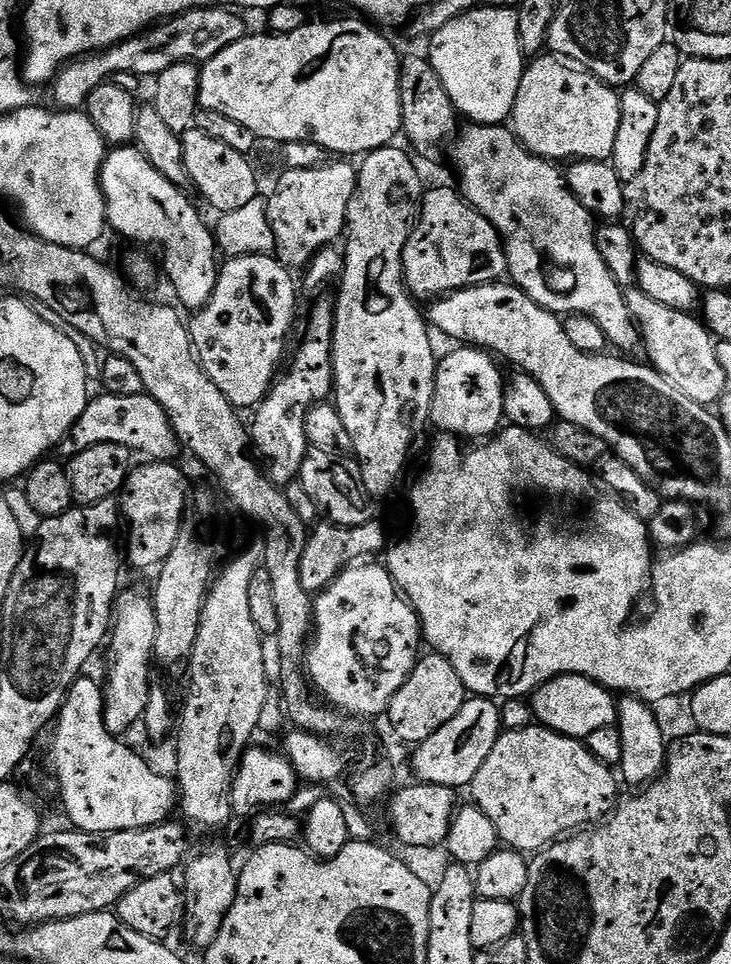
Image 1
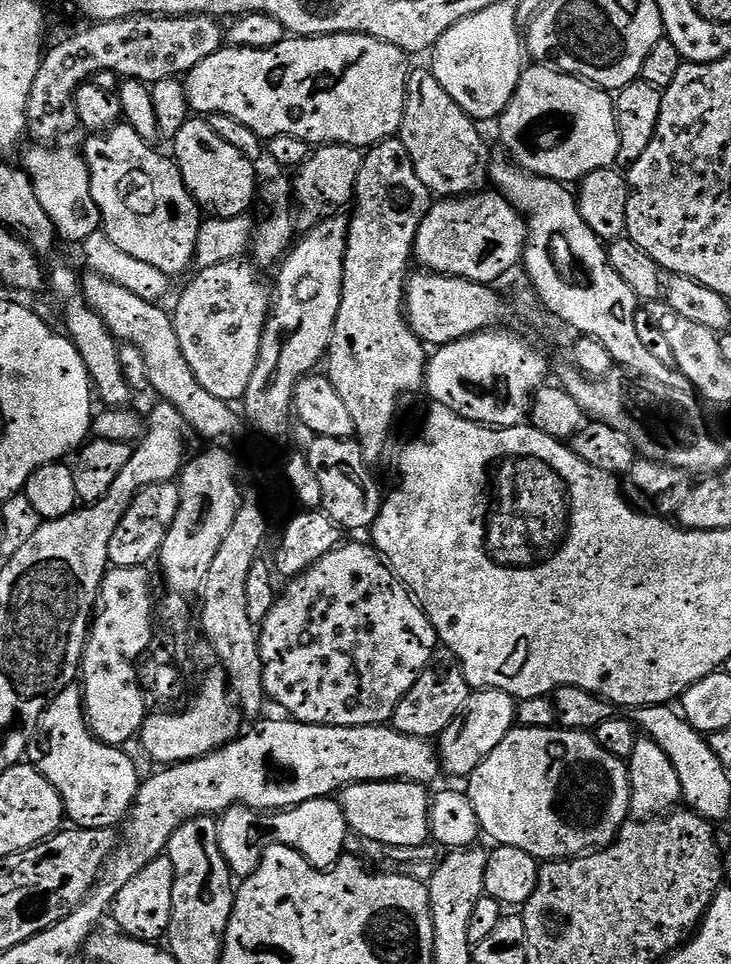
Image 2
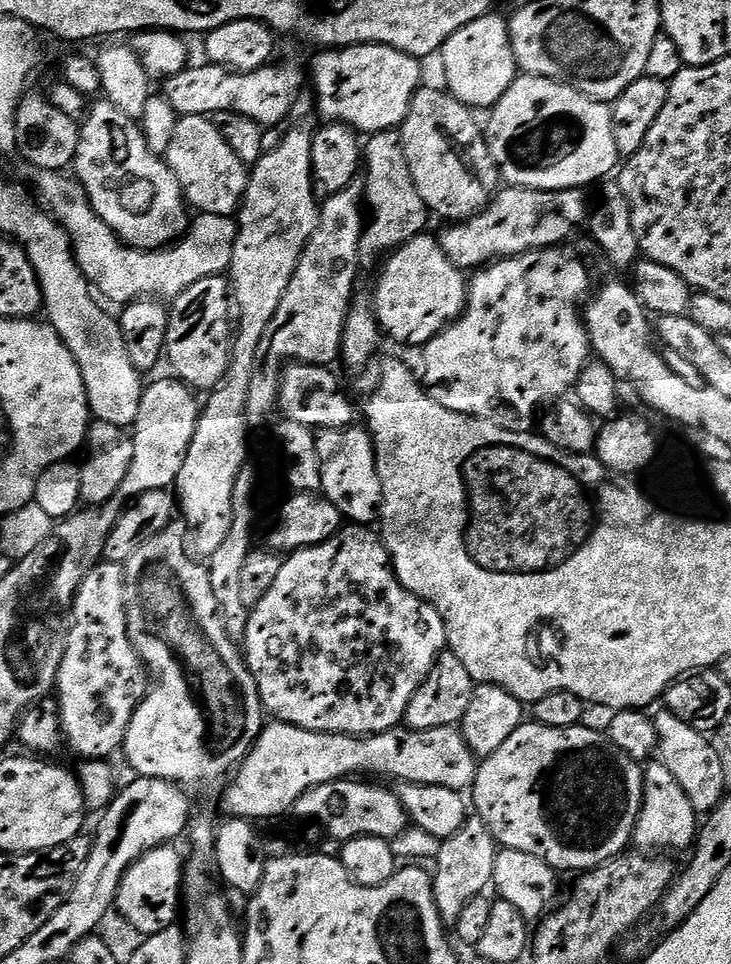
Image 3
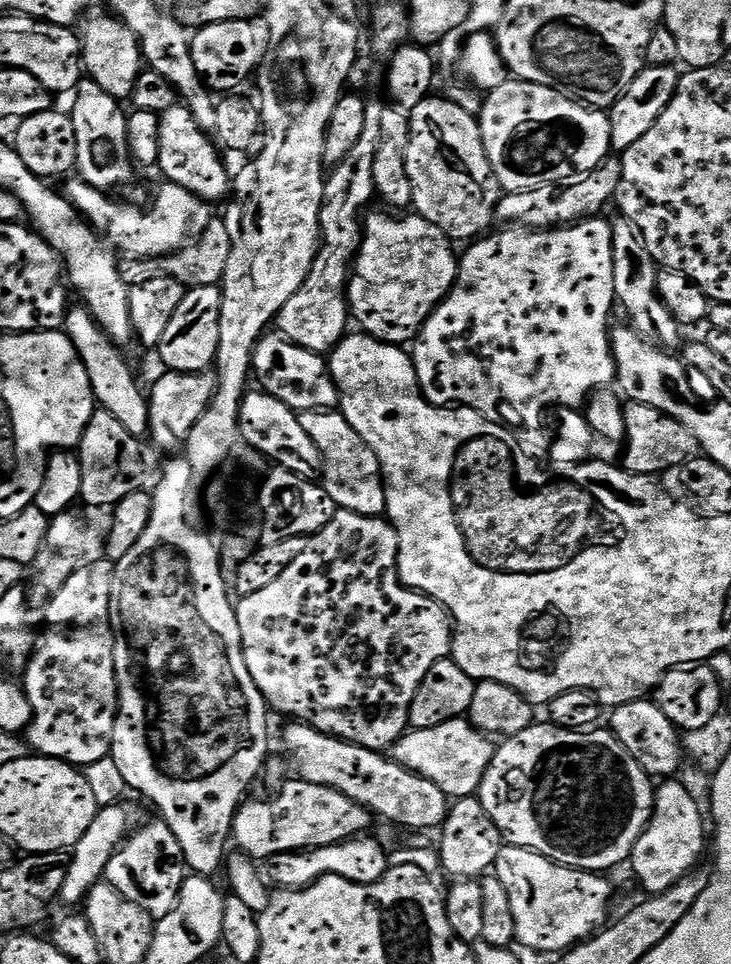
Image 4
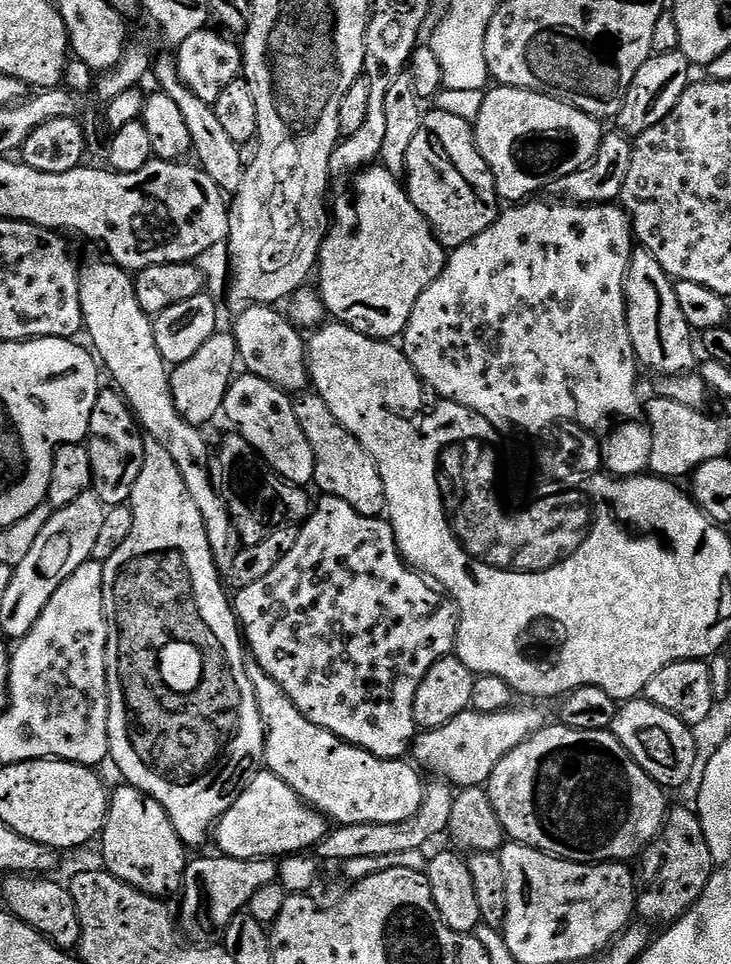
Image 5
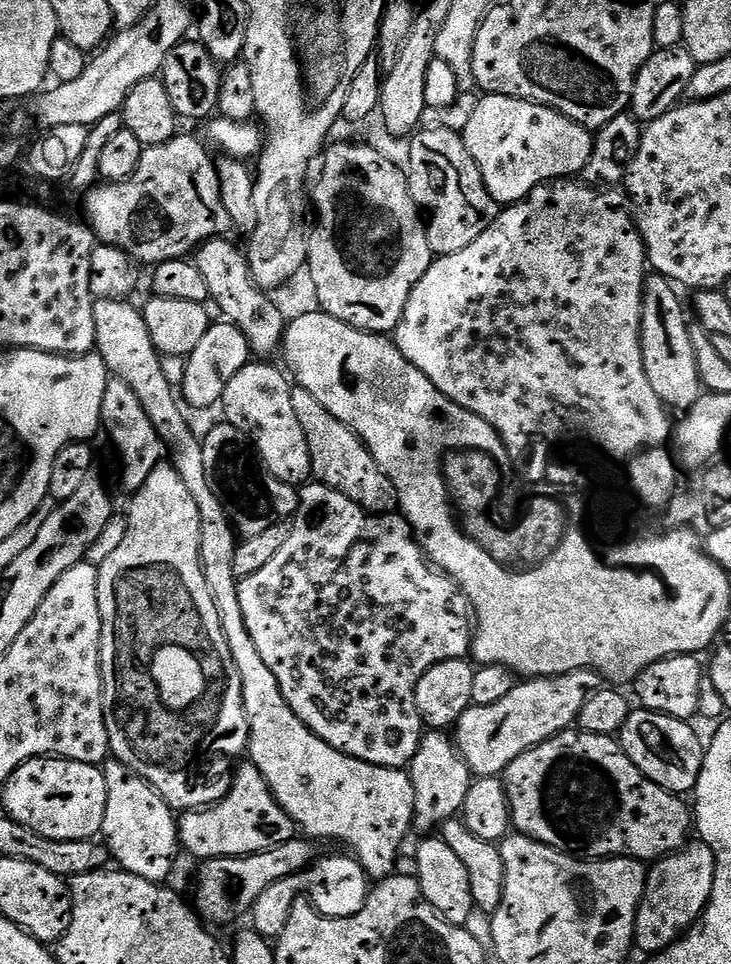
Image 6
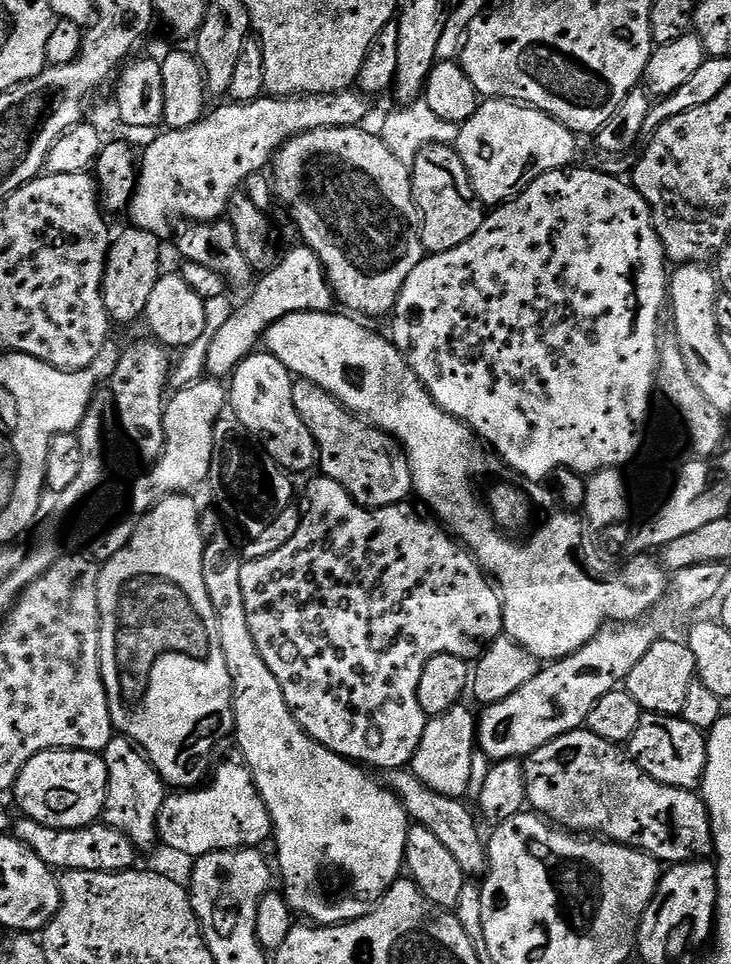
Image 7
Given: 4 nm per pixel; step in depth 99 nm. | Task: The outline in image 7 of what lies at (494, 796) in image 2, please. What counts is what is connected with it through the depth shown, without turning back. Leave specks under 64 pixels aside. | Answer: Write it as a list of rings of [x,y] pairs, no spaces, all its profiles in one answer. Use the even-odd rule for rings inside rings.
[[[587,730],[562,734],[554,738],[554,742],[534,750],[534,754],[523,761],[523,766],[527,803],[531,811],[565,832],[591,834],[614,844],[625,844],[627,848],[650,854],[668,866],[713,855],[712,818],[708,815],[703,795],[687,788],[666,786],[650,778],[650,774],[640,769],[621,745],[606,742],[598,738],[598,734]]]

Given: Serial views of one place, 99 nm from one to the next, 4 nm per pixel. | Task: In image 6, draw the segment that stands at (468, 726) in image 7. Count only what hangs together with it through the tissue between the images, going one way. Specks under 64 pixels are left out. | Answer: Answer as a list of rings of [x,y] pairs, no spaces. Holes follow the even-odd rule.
[[[428,730],[420,737],[420,745],[411,763],[411,778],[414,786],[415,831],[428,834],[439,829],[445,820],[459,817],[464,811],[466,790],[470,790],[473,775],[468,764],[460,756],[453,737],[444,730]]]

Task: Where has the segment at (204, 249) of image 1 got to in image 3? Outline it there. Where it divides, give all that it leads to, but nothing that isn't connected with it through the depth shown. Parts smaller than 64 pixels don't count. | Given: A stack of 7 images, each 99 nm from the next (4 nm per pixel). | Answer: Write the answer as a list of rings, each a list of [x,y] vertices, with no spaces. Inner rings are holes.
[[[99,102],[91,105],[90,111],[85,115],[79,125],[80,141],[74,161],[75,179],[86,190],[88,200],[92,208],[110,226],[110,230],[123,244],[130,248],[139,248],[140,251],[154,251],[175,244],[190,225],[190,205],[184,199],[184,191],[180,188],[178,178],[168,169],[167,163],[161,157],[155,156],[146,146],[144,133],[140,131],[140,125],[132,120],[122,110],[118,110],[113,104]]]

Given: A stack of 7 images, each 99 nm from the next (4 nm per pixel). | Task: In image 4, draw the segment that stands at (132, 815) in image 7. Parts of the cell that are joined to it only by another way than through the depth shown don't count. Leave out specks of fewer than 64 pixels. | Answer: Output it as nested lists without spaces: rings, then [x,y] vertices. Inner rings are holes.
[[[153,818],[152,821],[141,823],[120,845],[119,850],[110,858],[104,871],[104,880],[122,898],[140,906],[153,921],[160,920],[178,902],[178,894],[184,885],[186,865],[182,846],[178,846],[178,838],[174,838],[174,830],[164,820]]]

